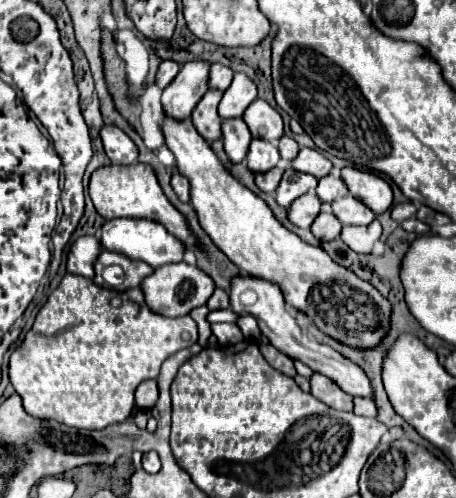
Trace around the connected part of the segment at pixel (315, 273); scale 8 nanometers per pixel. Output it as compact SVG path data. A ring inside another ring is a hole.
M166 118L162 126L166 146L176 156L178 172L190 180L190 196L198 214L200 226L212 242L238 266L240 272L274 282L280 286L286 304L294 310L314 318L310 292L316 284L328 284L350 274L344 266L336 264L322 248L310 246L294 232L286 230L266 206L262 198L252 194L222 166L210 144L192 128L190 120L176 122Z

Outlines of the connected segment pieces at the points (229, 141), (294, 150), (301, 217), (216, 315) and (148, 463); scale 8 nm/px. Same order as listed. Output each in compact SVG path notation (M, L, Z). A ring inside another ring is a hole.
M238 118L238 120L222 122L222 140L224 140L224 150L228 154L228 160L232 164L240 164L248 154L252 136L244 120Z
M282 136L280 138L280 144L278 144L278 150L280 150L280 158L284 162L292 162L296 156L298 156L298 144L288 138L288 136Z
M308 192L292 202L292 206L288 208L288 220L298 228L310 228L318 212L320 212L320 200L316 200L314 192Z
M226 308L226 310L210 312L210 314L208 314L208 322L210 322L210 324L214 324L214 322L228 322L228 324L236 324L236 322L238 322L238 316L236 316L236 312L232 312L230 308Z
M150 450L150 452L146 452L142 456L142 464L144 464L146 472L158 472L160 470L160 458L158 458L158 454L154 450Z

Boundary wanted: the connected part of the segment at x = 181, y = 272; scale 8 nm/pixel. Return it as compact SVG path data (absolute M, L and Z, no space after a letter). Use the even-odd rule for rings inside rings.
M178 262L178 264L164 264L164 266L156 268L152 276L142 280L140 288L144 292L146 306L152 312L166 316L166 318L180 318L180 316L186 316L190 310L206 304L206 300L214 292L214 282L200 268L190 266L186 262Z

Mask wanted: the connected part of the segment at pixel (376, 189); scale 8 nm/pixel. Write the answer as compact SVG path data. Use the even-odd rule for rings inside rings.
M342 168L342 180L350 194L366 204L374 214L382 214L392 206L392 188L380 176L356 168Z

